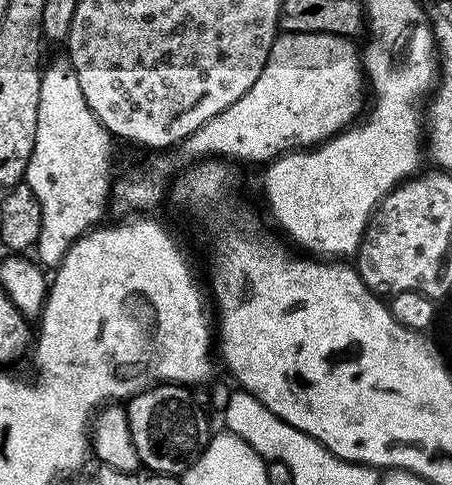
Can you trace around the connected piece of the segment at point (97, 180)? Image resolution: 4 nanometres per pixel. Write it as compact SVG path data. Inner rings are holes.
M60 55L51 66L44 68L39 74L41 91L37 99L37 131L33 139L33 151L27 164L25 182L32 189L33 195L41 205L41 227L37 252L40 266L59 266L65 255L85 233L90 233L104 220L103 212L109 209L111 196L111 144L113 138L104 129L103 124L93 115L89 103L85 103L85 94L81 92L81 82L77 79L77 71L71 66L71 59Z

